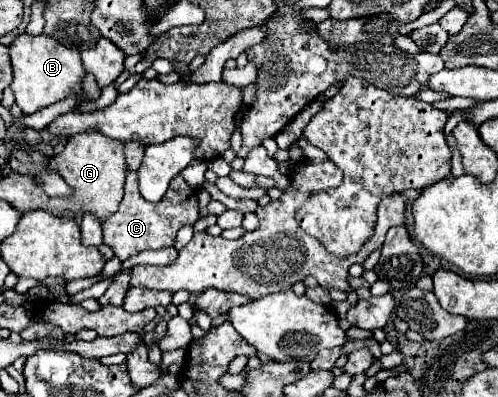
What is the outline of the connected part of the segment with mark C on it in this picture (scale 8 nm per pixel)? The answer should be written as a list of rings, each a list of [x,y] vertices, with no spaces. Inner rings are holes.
[[[127,172],[125,196],[119,204],[119,210],[103,222],[103,238],[105,238],[105,244],[111,246],[115,256],[123,262],[123,260],[139,254],[141,250],[147,250],[147,248],[157,250],[157,248],[173,246],[179,228],[193,226],[197,220],[199,220],[197,188],[191,188],[183,180],[181,174],[173,178],[173,182],[171,182],[167,194],[163,196],[163,200],[153,204],[153,202],[147,202],[139,194],[139,184],[137,184],[137,178],[135,178],[135,172]]]

